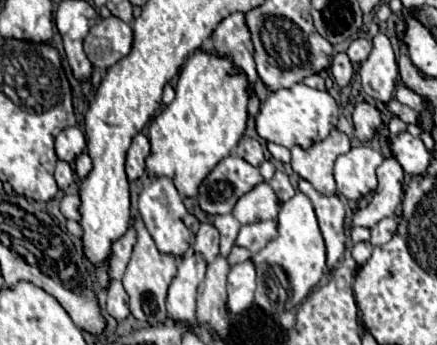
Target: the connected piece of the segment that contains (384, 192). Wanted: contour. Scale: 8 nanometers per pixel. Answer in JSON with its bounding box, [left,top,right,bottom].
[353,155,405,227]

